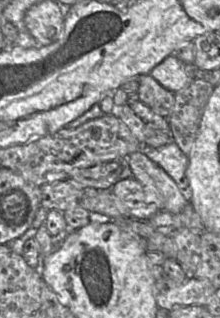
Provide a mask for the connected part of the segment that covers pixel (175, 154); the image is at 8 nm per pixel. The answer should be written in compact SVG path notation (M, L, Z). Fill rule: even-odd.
M170 142L159 148L142 145L139 152L157 163L174 180L188 202L190 201L191 187L186 177L188 157L175 142Z

